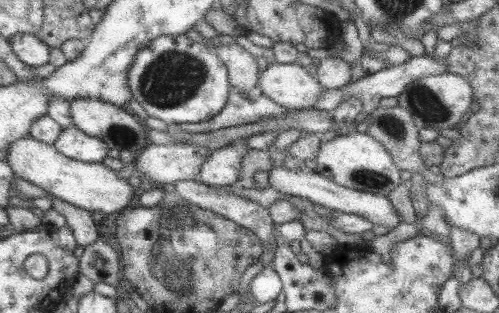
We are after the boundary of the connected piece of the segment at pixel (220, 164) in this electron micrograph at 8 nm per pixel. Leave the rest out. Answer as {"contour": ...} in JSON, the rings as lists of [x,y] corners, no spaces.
{"contour":[[[247,139],[233,140],[225,148],[215,149],[203,163],[199,177],[210,186],[225,187],[233,185],[241,170],[243,155],[248,151]]]}

